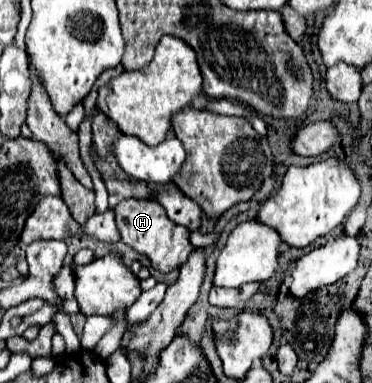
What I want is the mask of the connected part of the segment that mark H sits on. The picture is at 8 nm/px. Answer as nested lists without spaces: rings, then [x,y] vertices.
[[[124,199],[124,201],[118,203],[118,207],[114,209],[114,213],[116,213],[116,225],[118,225],[120,233],[122,233],[122,241],[124,241],[128,247],[132,247],[136,253],[146,255],[148,261],[150,261],[150,265],[152,265],[154,269],[158,269],[160,273],[170,273],[172,269],[178,269],[180,265],[184,265],[186,259],[188,259],[188,255],[190,255],[192,249],[194,249],[194,247],[190,245],[190,231],[188,231],[186,227],[180,227],[180,225],[172,223],[172,221],[164,215],[164,209],[162,209],[156,201]]]

